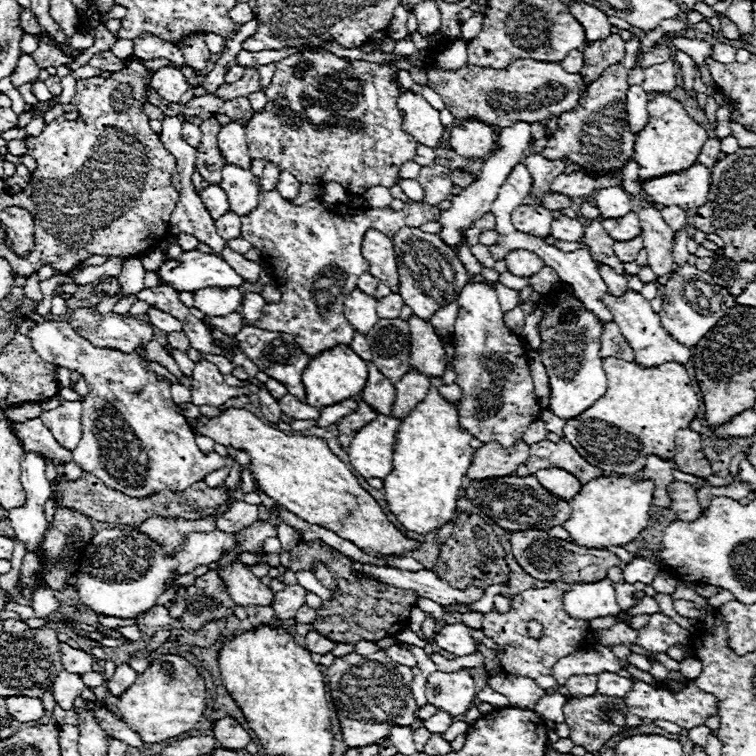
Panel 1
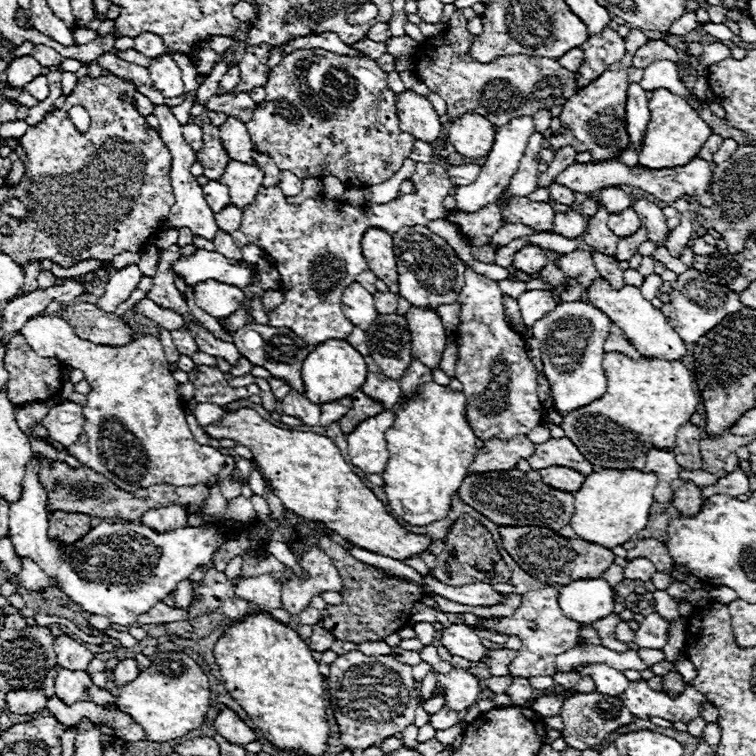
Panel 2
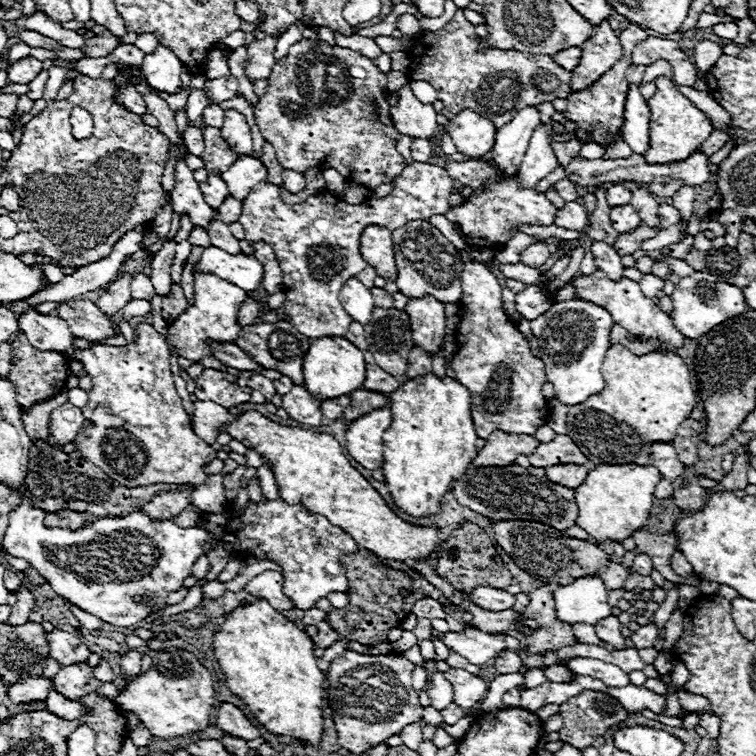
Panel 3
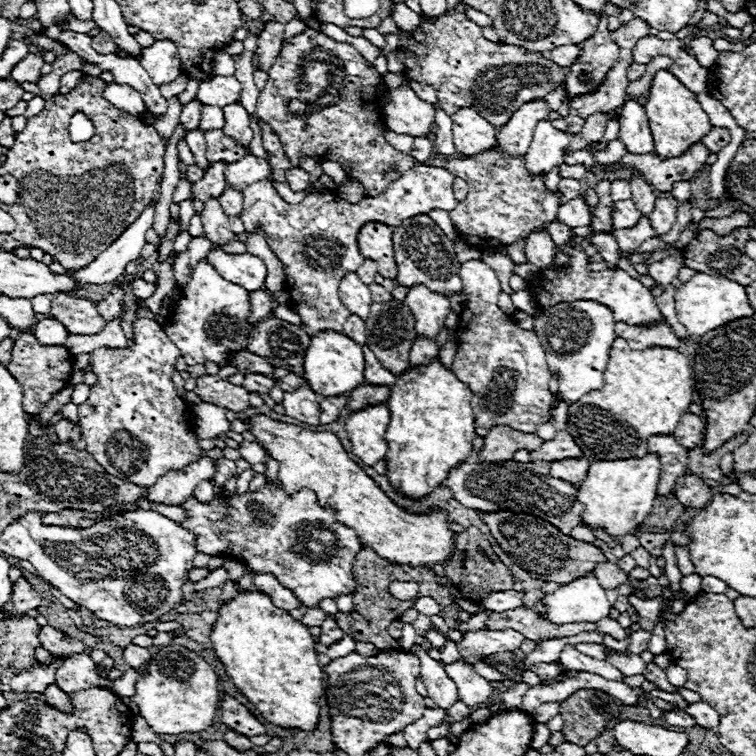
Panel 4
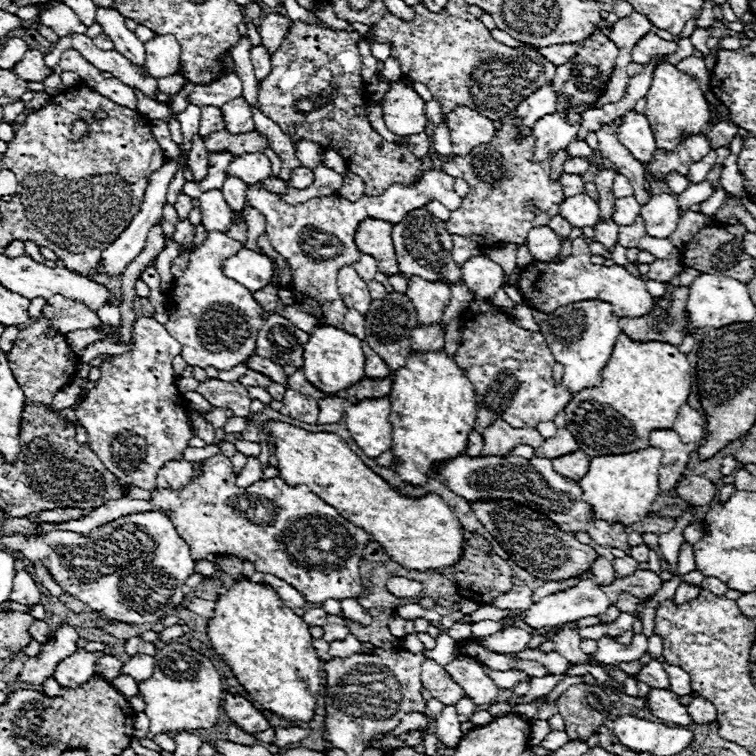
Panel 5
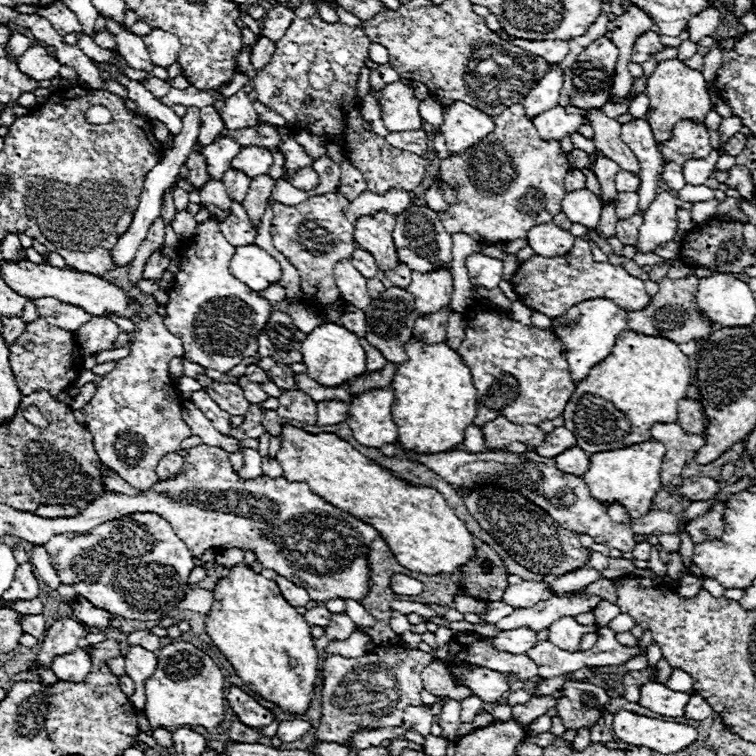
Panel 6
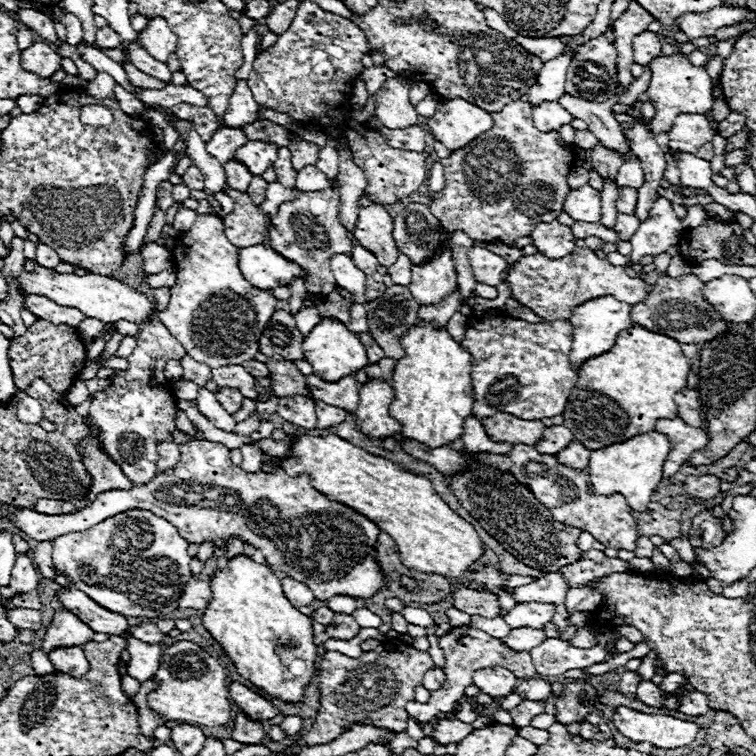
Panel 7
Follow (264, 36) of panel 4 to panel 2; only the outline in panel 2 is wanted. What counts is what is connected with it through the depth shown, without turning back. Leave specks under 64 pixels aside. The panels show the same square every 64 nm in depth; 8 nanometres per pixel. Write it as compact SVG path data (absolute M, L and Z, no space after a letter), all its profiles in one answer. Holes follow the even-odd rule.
M262 44L262 48L246 48L244 54L240 56L240 84L234 88L234 92L252 92L258 86L266 84L266 62L268 62L268 52Z

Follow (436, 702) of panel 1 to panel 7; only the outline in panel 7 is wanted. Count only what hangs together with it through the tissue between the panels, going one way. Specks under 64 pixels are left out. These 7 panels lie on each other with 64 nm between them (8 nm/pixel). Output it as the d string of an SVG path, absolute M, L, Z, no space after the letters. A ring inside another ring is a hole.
M482 668L472 676L472 684L496 700L512 694L516 682L518 678L512 672L506 672L506 668Z

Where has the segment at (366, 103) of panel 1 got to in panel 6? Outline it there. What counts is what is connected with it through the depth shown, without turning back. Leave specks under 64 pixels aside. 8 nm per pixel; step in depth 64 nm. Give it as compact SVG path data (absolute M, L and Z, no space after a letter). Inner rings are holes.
M308 2L308 4L300 4L298 10L296 10L296 16L286 32L286 36L282 36L282 40L276 42L276 50L272 54L272 60L270 64L256 74L254 78L254 88L256 88L256 94L258 94L258 100L268 106L270 110L274 110L276 114L280 114L286 124L294 130L306 130L310 132L312 136L320 136L322 140L326 142L336 142L342 146L344 150L344 156L350 160L350 164L362 172L364 180L366 180L366 186L370 192L374 194L384 194L388 192L390 188L398 188L398 190L416 190L420 186L420 182L424 180L424 158L422 156L416 156L412 152L406 152L406 150L398 150L394 146L390 146L382 136L374 134L370 124L362 118L360 114L360 106L358 104L358 96L356 96L356 84L358 84L358 76L360 76L360 70L364 66L364 60L368 56L368 46L370 46L370 40L368 36L364 34L364 30L360 28L350 28L342 22L338 24L326 24L318 14L316 14L316 8ZM320 62L328 62L332 72L334 72L334 78L332 82L326 86L326 88L312 88L310 84L310 70L314 64Z

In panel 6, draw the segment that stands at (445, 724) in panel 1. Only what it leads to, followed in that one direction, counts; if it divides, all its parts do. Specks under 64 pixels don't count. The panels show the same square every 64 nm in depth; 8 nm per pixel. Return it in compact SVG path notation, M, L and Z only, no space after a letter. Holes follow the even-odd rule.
M468 696L468 698L464 698L464 700L460 702L460 706L462 706L462 708L460 708L460 720L462 720L462 722L472 722L474 716L480 714L482 704L484 704L484 702L480 702L478 696Z

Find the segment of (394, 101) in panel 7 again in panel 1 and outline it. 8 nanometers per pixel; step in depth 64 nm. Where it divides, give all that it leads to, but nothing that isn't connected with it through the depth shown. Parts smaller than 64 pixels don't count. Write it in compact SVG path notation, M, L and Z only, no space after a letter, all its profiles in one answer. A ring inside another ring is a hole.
M404 92L398 98L398 110L402 112L404 130L418 142L428 148L438 148L444 126L440 124L438 110L434 110L420 94Z

